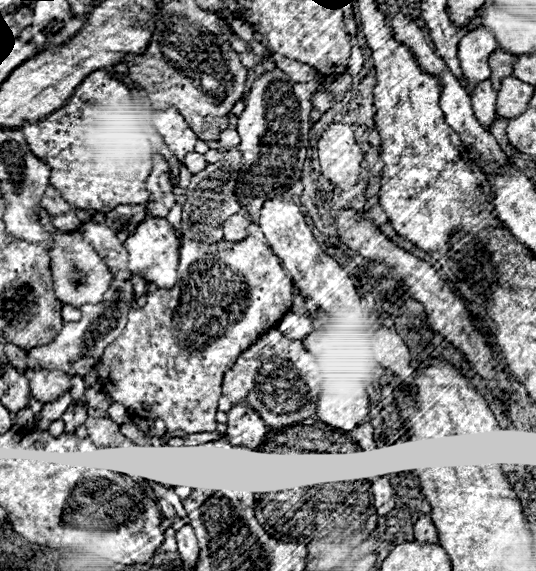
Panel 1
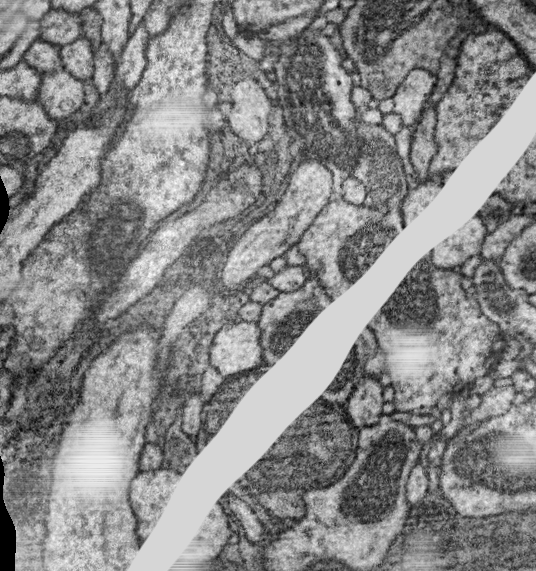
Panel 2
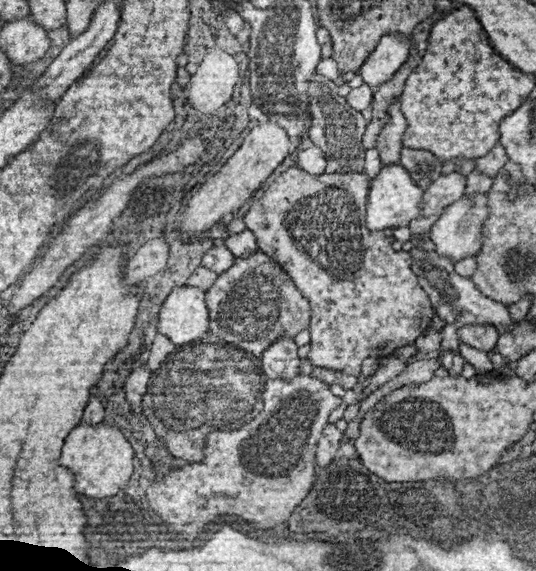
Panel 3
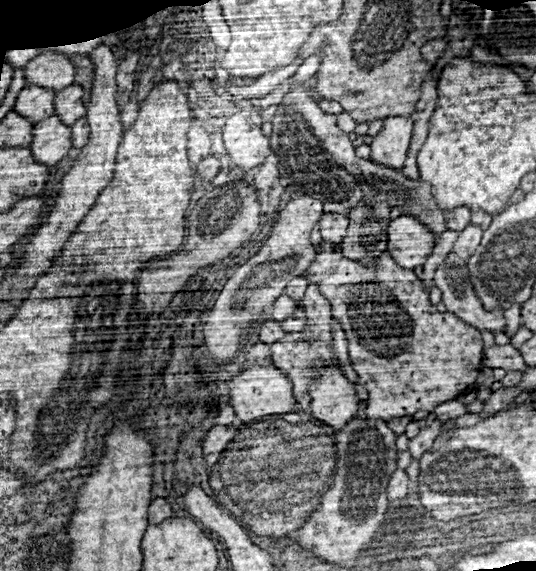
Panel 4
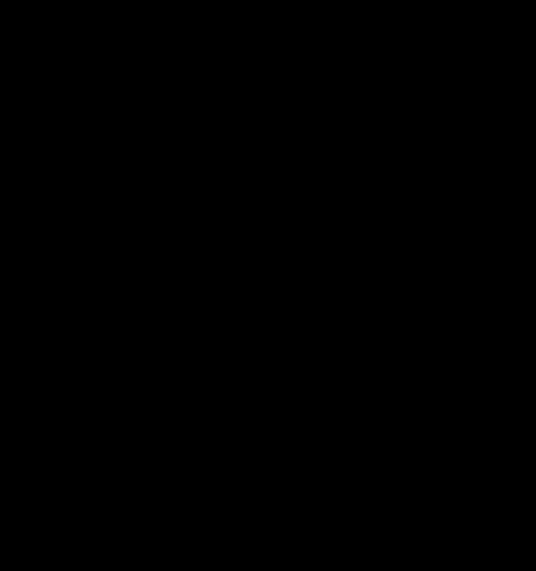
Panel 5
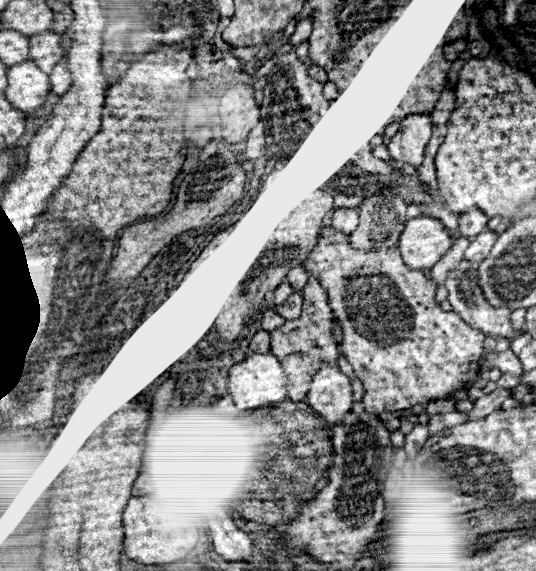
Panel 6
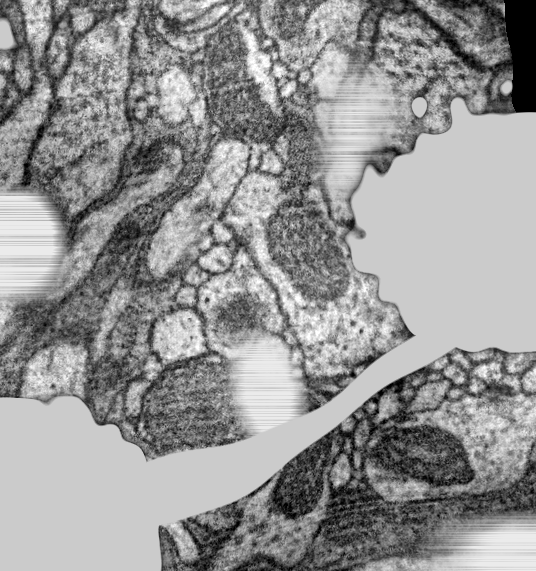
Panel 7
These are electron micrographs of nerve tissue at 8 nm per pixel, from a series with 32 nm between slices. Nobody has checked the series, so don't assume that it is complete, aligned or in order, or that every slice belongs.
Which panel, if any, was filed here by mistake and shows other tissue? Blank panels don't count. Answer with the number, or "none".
none

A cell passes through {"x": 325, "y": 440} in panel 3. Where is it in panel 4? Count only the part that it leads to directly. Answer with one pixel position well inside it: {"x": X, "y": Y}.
{"x": 399, "y": 487}

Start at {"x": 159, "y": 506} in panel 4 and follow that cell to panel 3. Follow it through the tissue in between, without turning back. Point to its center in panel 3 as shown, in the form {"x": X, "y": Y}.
{"x": 101, "y": 458}

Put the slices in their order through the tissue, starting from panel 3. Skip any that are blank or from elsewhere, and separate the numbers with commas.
3, 1, 2, 7, 6, 4

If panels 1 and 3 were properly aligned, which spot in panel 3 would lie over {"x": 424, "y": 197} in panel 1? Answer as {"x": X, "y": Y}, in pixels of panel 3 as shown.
{"x": 127, "y": 113}

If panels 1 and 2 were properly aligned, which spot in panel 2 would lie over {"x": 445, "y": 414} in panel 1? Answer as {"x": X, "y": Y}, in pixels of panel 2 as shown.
{"x": 132, "y": 367}

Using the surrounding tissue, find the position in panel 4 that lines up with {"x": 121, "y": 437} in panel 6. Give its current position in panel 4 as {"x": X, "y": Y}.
{"x": 130, "y": 461}

